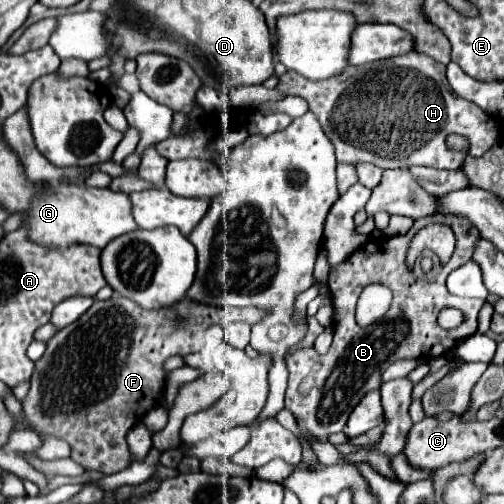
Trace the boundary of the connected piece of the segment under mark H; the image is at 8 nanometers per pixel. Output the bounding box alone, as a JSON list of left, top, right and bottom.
[277,52,503,170]

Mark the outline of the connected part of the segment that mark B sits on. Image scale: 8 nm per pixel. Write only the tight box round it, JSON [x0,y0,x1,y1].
[285,214,483,440]

